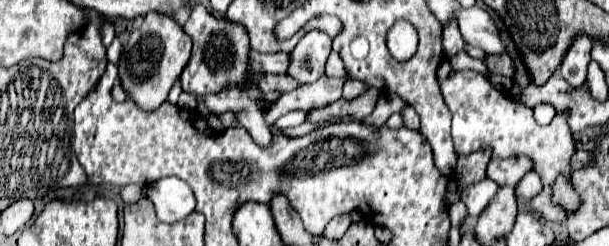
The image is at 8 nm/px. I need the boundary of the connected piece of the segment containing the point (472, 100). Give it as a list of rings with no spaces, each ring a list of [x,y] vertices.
[[[472,70],[452,72],[446,80],[440,82],[440,90],[444,102],[452,112],[452,138],[456,154],[470,154],[490,146],[492,158],[530,156],[536,162],[536,172],[544,182],[542,196],[536,196],[532,200],[534,214],[540,220],[564,222],[562,208],[552,206],[550,202],[550,184],[554,184],[558,174],[570,176],[570,156],[574,154],[574,140],[566,124],[566,116],[554,116],[550,126],[538,126],[528,106],[514,102],[504,92],[498,92],[482,74]]]

